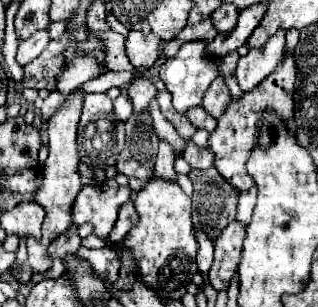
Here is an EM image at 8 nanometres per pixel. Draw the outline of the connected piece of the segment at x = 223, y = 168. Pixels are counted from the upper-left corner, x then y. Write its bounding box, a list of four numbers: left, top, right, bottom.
[208,56,296,192]

